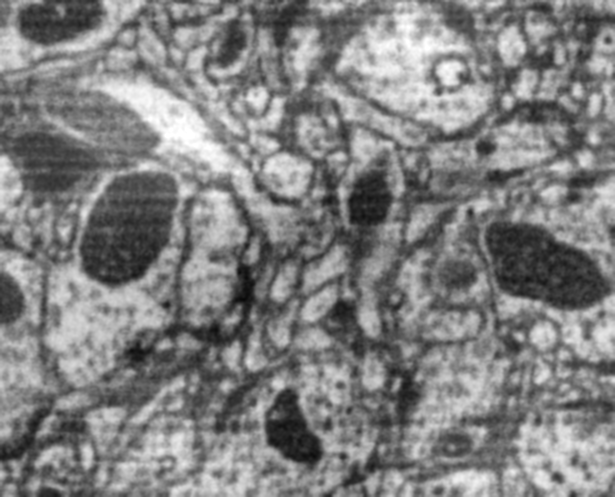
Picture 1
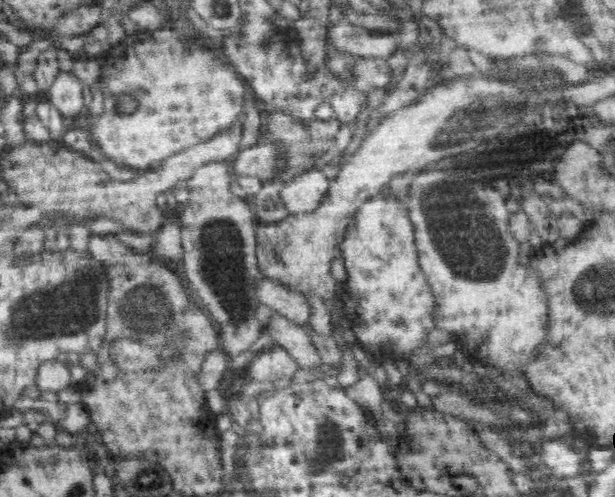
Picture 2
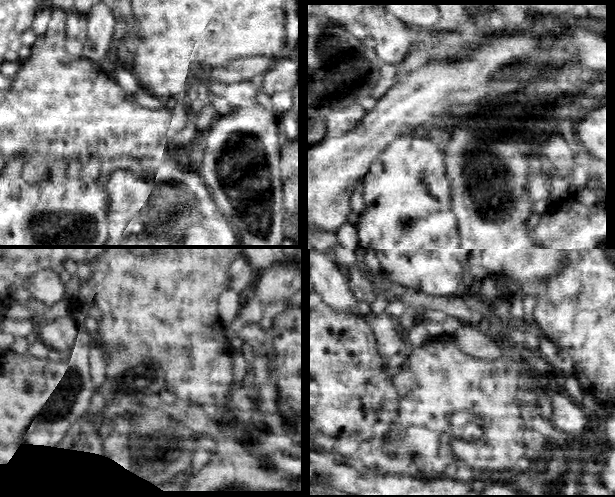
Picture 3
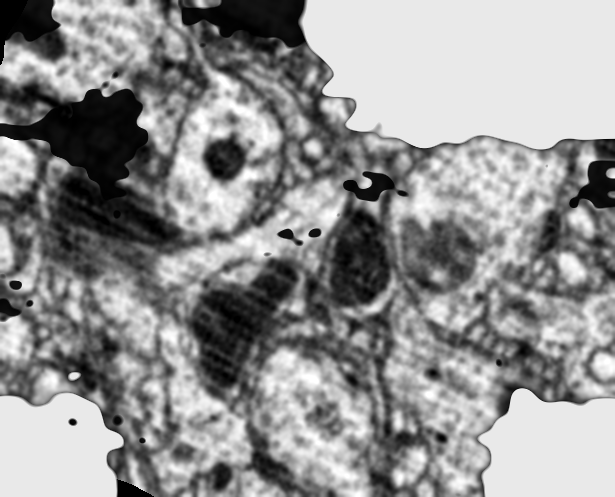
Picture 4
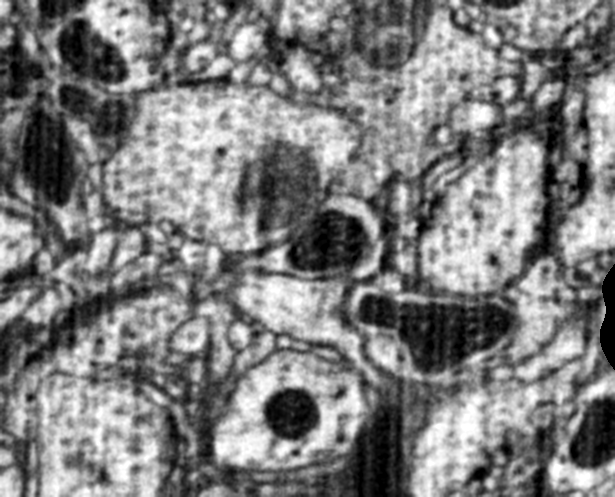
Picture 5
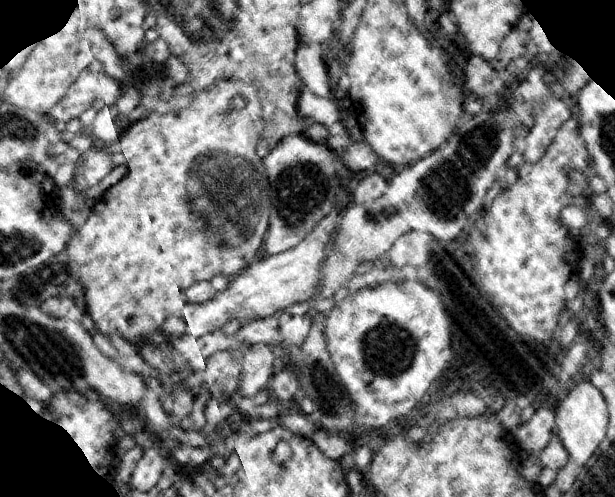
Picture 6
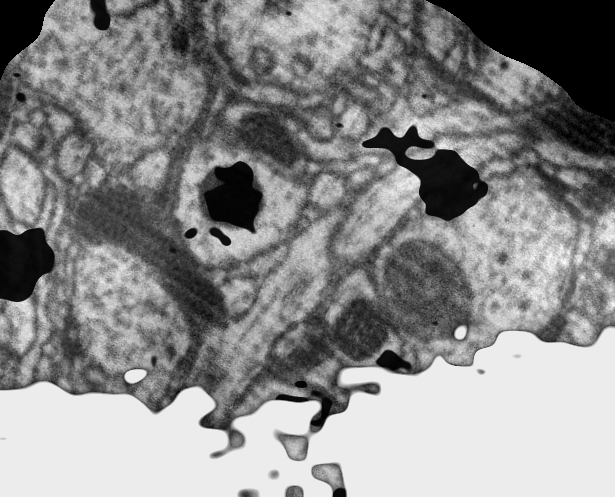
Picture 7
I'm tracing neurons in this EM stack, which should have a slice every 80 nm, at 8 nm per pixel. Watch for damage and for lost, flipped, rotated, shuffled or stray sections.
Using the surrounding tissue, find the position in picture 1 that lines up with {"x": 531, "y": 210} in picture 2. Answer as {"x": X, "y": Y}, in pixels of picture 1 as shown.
{"x": 59, "y": 215}

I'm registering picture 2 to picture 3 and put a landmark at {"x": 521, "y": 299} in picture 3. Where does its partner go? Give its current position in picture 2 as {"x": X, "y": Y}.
{"x": 499, "y": 355}

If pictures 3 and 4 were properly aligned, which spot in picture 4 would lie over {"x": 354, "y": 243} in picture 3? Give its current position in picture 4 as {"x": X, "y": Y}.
{"x": 282, "y": 163}

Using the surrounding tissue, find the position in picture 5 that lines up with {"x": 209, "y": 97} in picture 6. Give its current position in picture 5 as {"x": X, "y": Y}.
{"x": 326, "y": 106}

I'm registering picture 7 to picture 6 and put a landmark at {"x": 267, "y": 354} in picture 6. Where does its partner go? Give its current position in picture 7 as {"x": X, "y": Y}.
{"x": 341, "y": 161}

